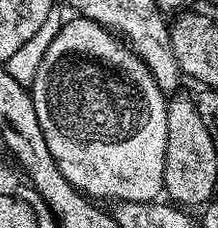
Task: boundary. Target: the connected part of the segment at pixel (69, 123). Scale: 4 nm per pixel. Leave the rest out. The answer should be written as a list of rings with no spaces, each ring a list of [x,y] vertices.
[[[71,17],[64,22],[62,29],[53,37],[49,49],[45,49],[45,57],[41,57],[41,69],[37,69],[37,77],[33,77],[29,88],[33,97],[33,109],[37,109],[37,121],[41,121],[41,133],[45,133],[45,145],[49,145],[49,153],[57,161],[57,169],[71,182],[77,190],[95,201],[141,201],[149,203],[158,200],[164,194],[163,174],[165,173],[165,137],[167,136],[167,100],[168,96],[153,81],[149,69],[138,55],[131,50],[124,40],[113,31],[107,31],[92,19]]]

